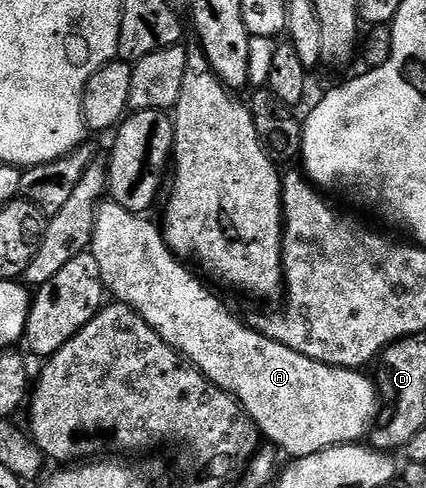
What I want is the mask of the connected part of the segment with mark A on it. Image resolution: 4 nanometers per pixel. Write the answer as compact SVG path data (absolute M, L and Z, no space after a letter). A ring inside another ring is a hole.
M109 199L103 200L98 206L97 213L94 214L94 234L90 240L89 252L94 254L96 263L100 263L100 275L102 283L107 294L110 293L115 302L120 305L126 305L132 311L136 311L136 315L140 315L140 319L144 319L144 323L148 323L148 327L152 327L152 331L156 331L156 335L160 335L160 339L164 339L164 343L168 343L168 347L172 347L186 360L191 361L193 365L199 369L206 380L216 383L216 387L220 387L224 391L231 393L236 400L242 405L242 409L258 426L258 432L263 438L266 437L271 446L275 450L287 453L287 458L307 457L308 455L316 455L325 449L331 449L337 445L353 445L361 442L363 438L373 429L375 421L378 420L380 412L380 398L378 396L378 386L373 380L370 381L365 376L365 372L357 369L345 369L344 367L336 367L329 365L323 361L316 359L308 359L308 355L300 355L300 351L292 351L292 347L284 347L284 343L280 343L271 337L265 337L263 333L258 332L257 328L245 325L238 317L233 317L224 306L221 305L219 299L214 295L213 291L208 289L198 278L193 277L188 270L185 269L183 262L174 256L174 252L166 246L165 236L157 224L150 222L151 218L146 215L139 215L128 211L124 207L120 207L114 201Z

